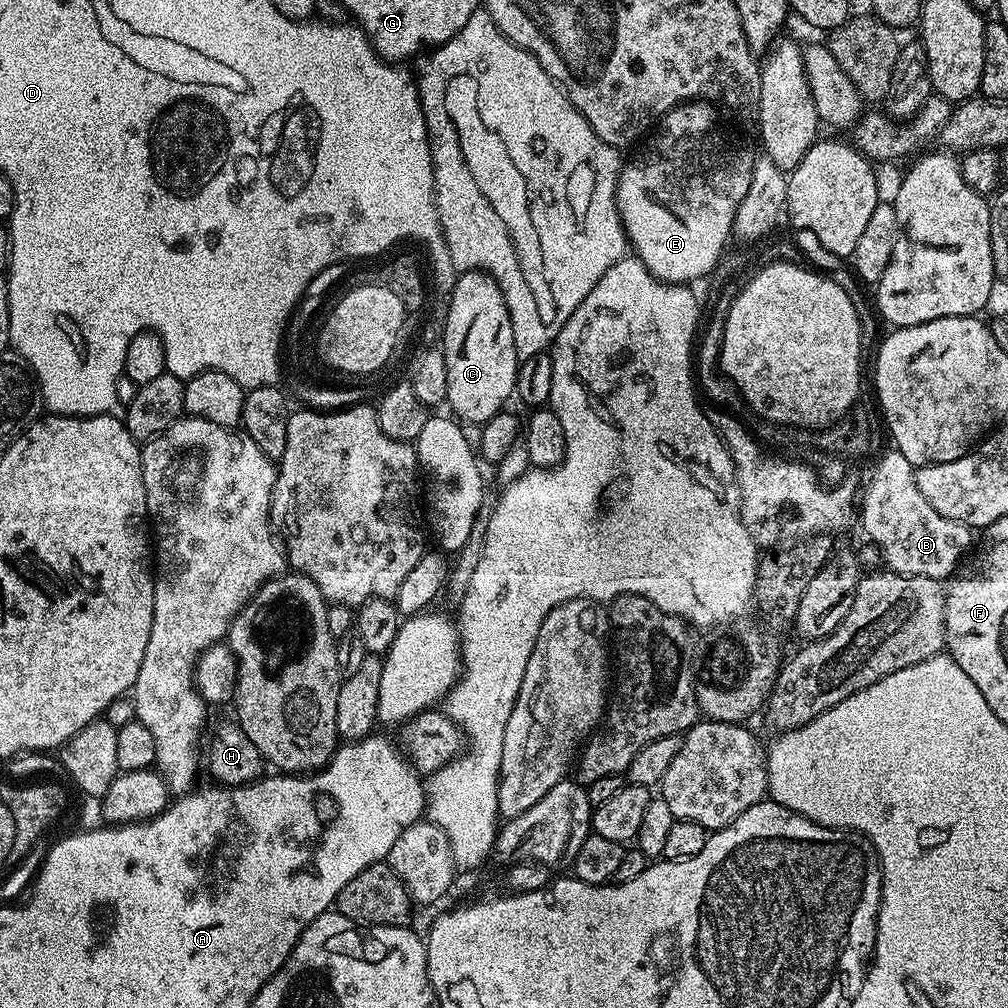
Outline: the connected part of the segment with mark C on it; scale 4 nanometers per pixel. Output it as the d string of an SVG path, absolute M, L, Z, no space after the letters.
M477 270L475 272L460 272L459 275L457 275L453 297L450 301L449 316L446 318L442 351L444 353L444 361L446 362L446 382L448 383L448 398L446 404L447 407L452 407L452 409L450 409L451 415L455 417L457 421L463 422L465 425L476 424L475 426L483 426L486 421L490 418L494 418L501 412L505 405L507 405L504 403L506 403L508 399L510 401L513 399L516 391L516 369L518 367L518 357L516 354L516 347L514 346L514 330L510 322L506 298L502 294L502 290L497 286L496 279L489 273Z

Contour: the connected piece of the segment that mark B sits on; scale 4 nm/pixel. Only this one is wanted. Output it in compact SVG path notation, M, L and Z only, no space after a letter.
M890 448L889 451L884 453L882 458L877 462L864 490L864 496L862 498L862 526L871 539L869 541L879 552L881 561L883 562L884 560L886 562L885 567L889 571L902 573L903 576L932 577L939 581L947 579L955 573L954 568L969 548L973 536L972 530L967 524L960 523L956 519L948 519L944 515L940 515L932 506L930 506L930 502L927 502L926 498L923 497L922 492L918 490L914 466L906 461L905 456L895 448Z

